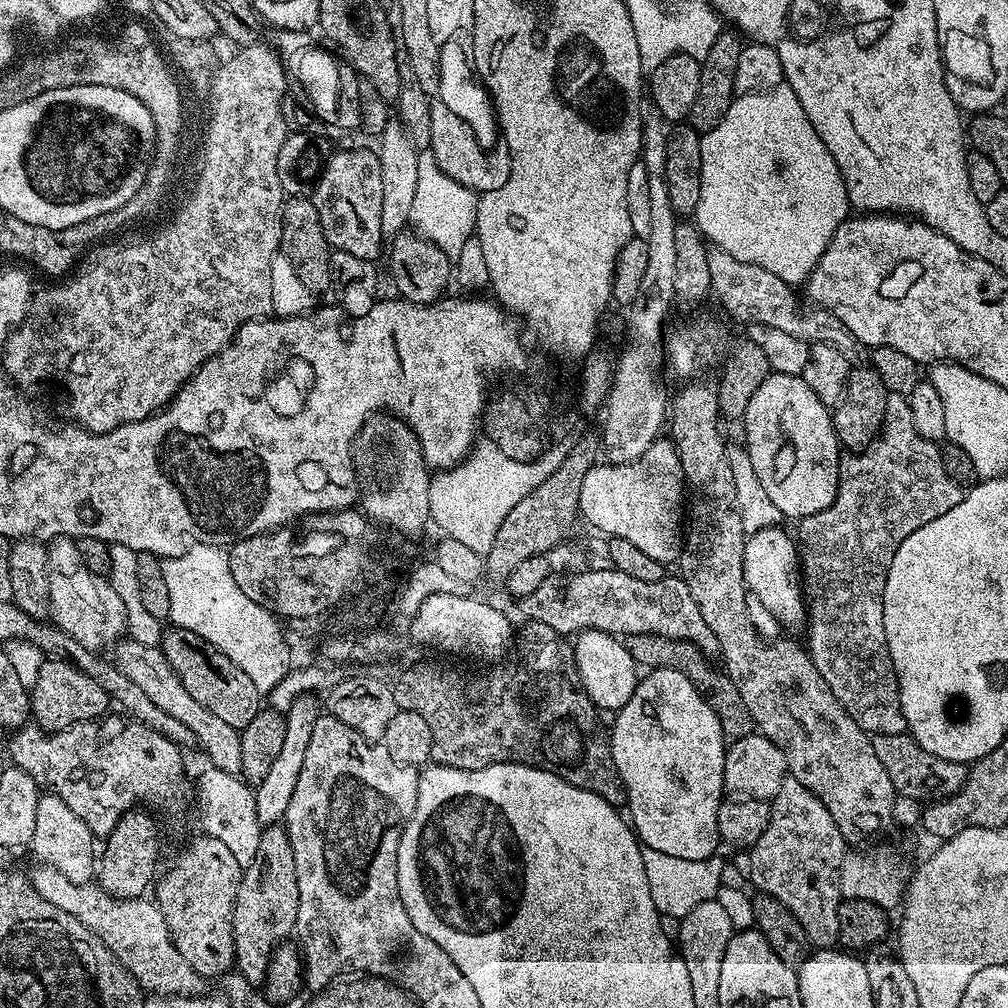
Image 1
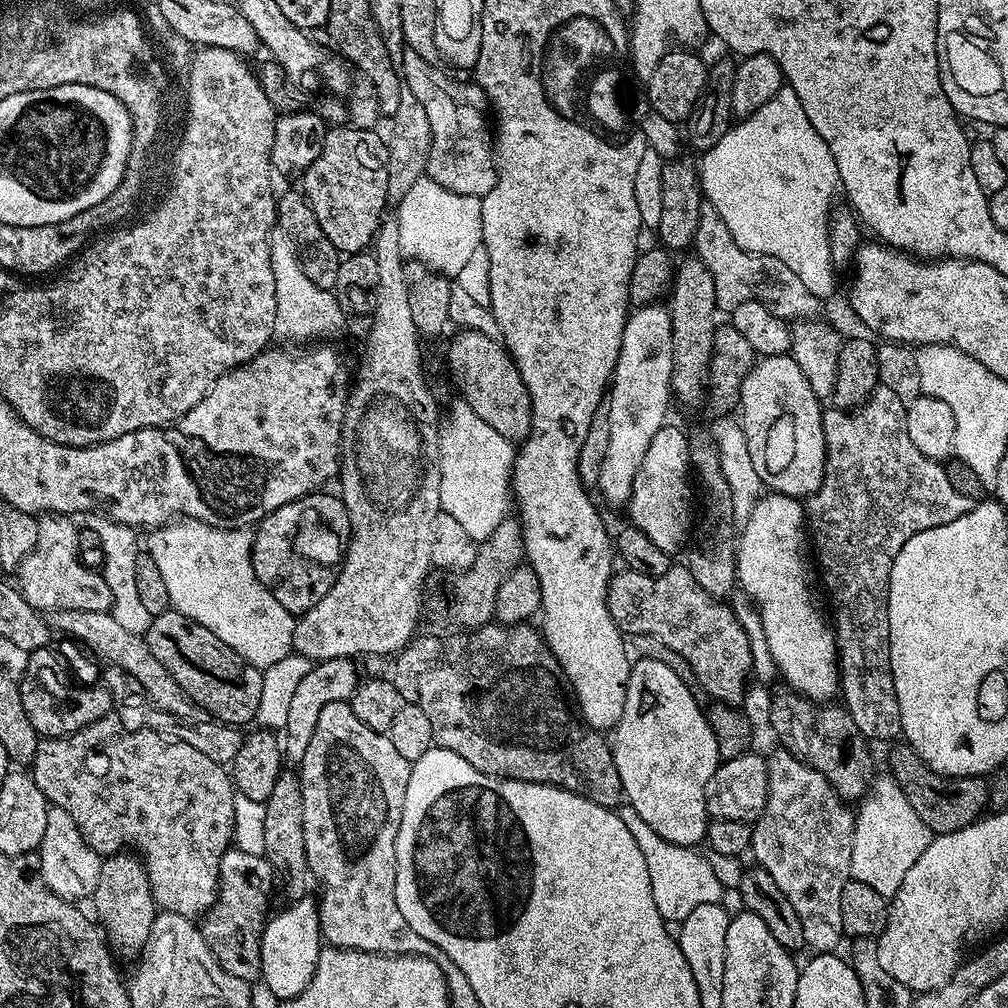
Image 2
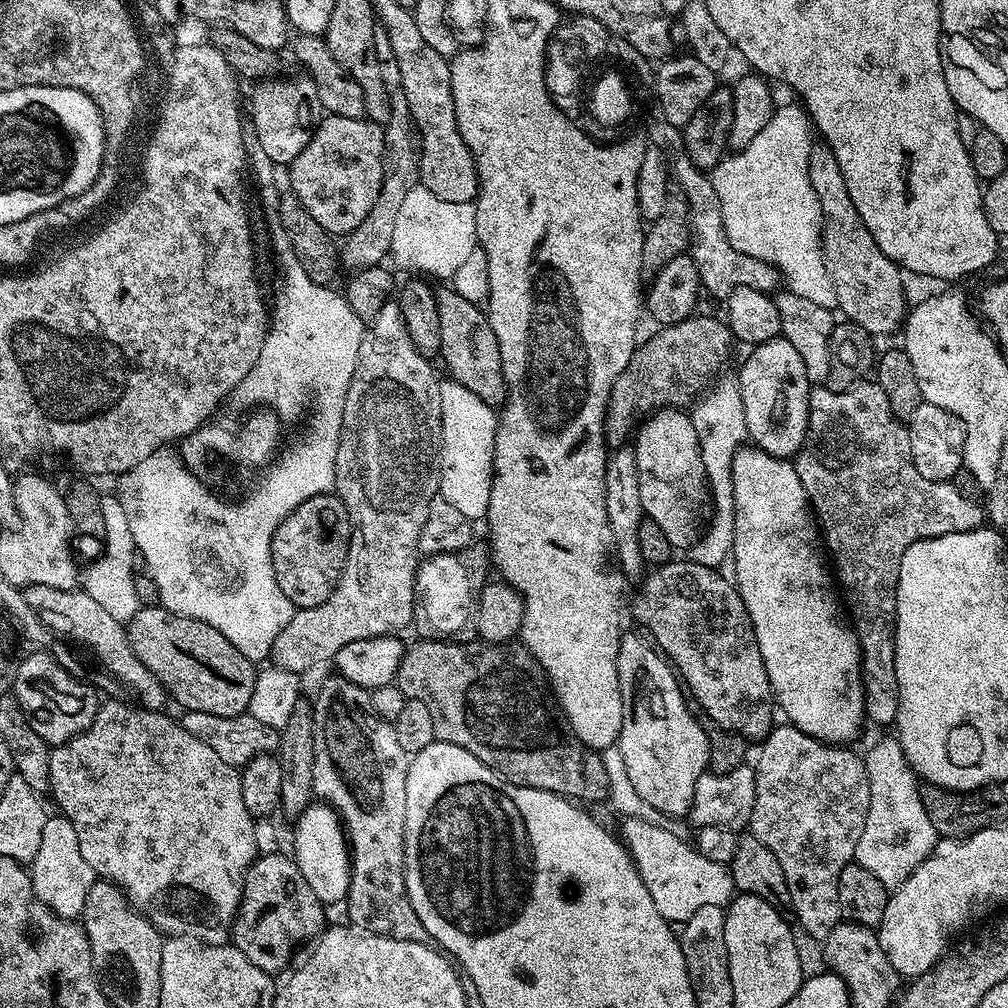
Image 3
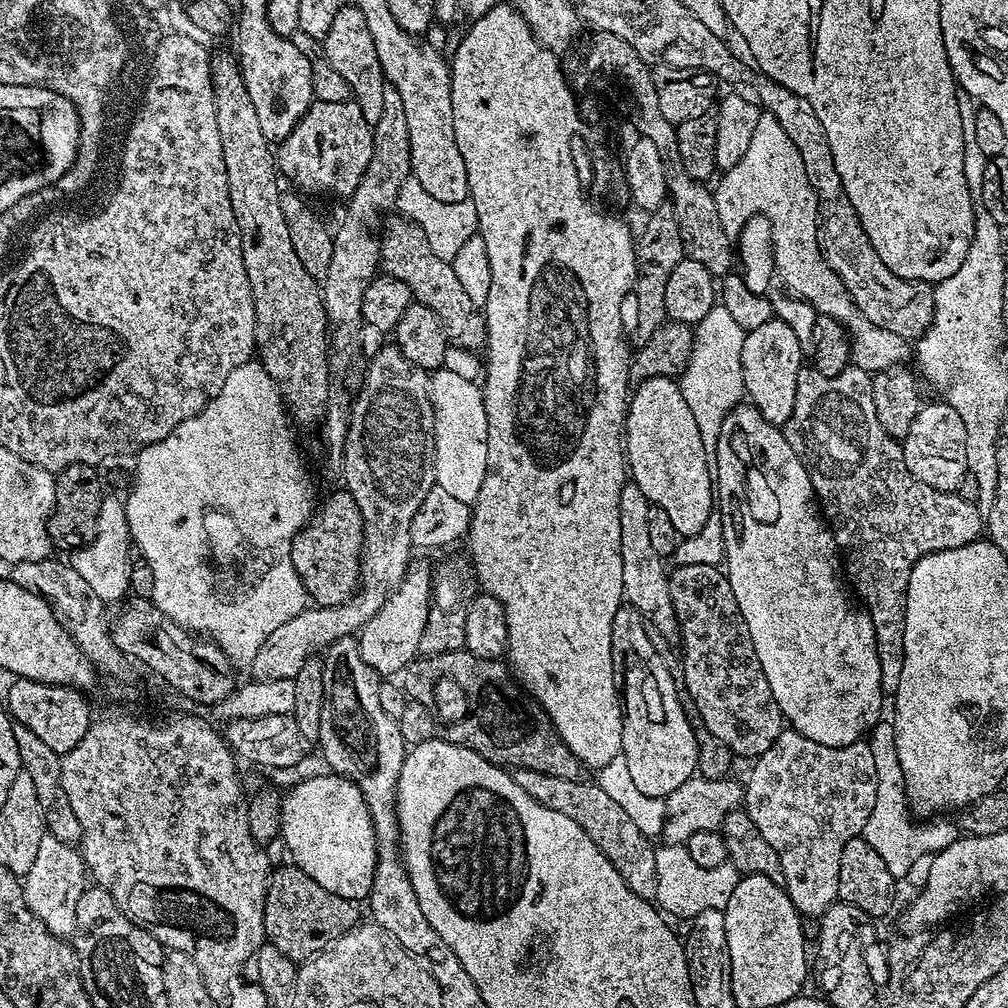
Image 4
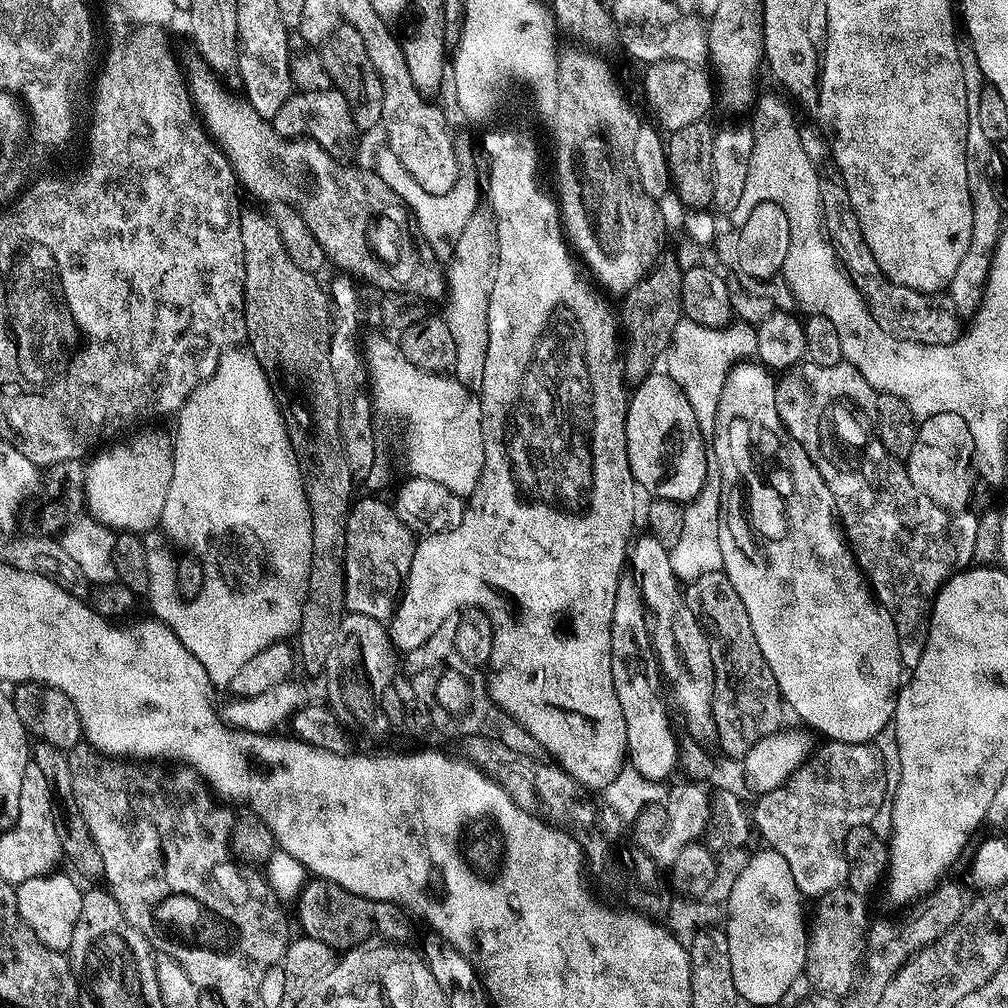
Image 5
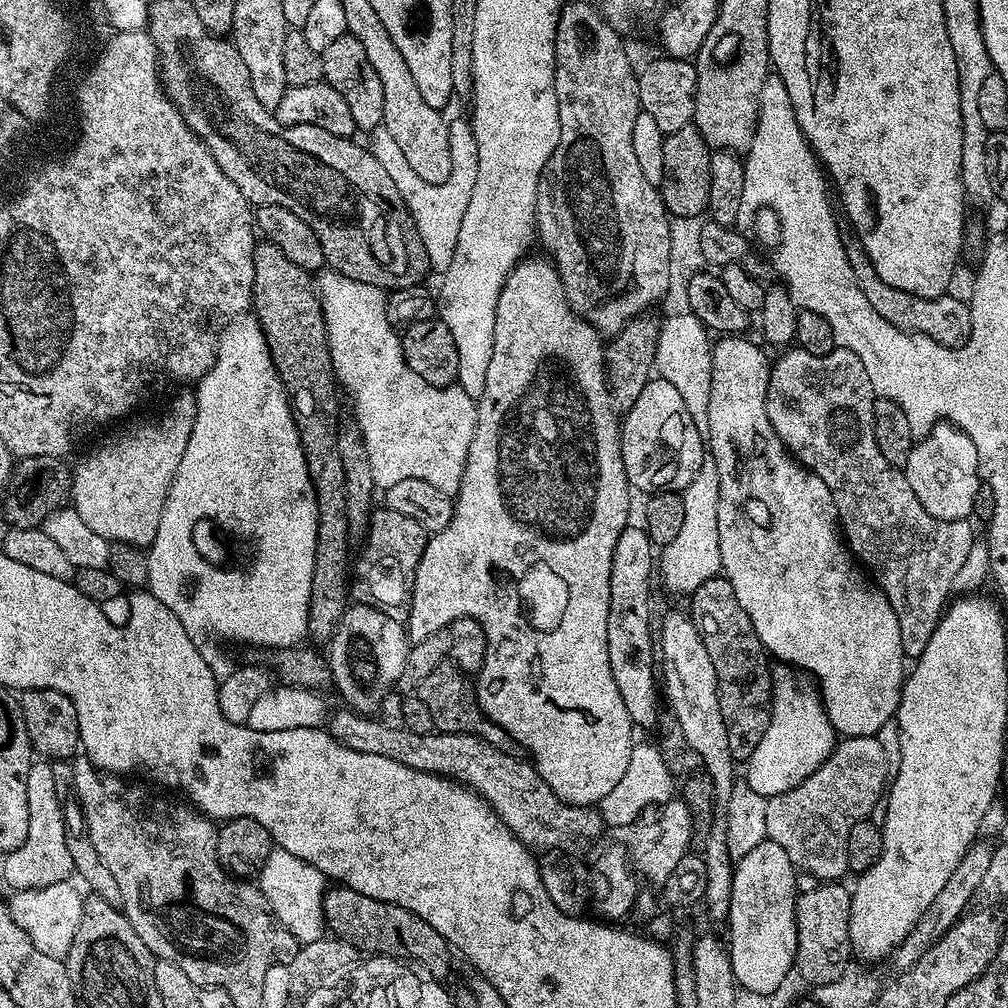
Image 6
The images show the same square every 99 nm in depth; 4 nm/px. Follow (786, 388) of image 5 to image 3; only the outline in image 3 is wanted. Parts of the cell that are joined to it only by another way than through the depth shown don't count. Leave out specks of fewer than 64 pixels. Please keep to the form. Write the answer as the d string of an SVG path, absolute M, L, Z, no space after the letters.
M857 382L847 390L837 390L832 386L813 387L808 394L808 429L804 435L804 446L796 453L794 463L818 521L823 547L830 557L835 579L842 589L847 615L860 643L865 717L871 723L873 720L876 724L895 725L898 714L898 682L894 666L896 583L902 554L906 554L908 547L919 540L981 527L986 520L985 509L979 503L960 497L951 482L922 478L922 474L918 474L918 466L914 466L910 454L905 421L892 413L882 386L875 382Z

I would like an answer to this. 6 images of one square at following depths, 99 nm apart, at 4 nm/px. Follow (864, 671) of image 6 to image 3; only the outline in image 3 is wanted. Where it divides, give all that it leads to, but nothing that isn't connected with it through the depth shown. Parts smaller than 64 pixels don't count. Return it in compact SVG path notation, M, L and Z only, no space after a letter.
M748 447L739 448L732 459L736 517L730 565L736 571L734 583L748 611L748 621L756 635L758 650L762 650L762 662L770 678L775 703L779 711L781 708L788 715L785 716L787 723L815 740L844 746L852 742L848 740L854 739L860 727L866 724L860 643L856 630L842 611L842 600L826 563L822 536L806 490L796 473L795 463L771 456L763 447Z

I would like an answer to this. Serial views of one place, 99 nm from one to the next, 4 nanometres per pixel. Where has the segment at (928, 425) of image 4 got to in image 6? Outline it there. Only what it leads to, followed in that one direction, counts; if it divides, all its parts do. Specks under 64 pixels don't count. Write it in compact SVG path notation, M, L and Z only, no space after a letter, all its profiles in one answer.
M947 422L935 424L927 436L917 439L910 450L910 458L906 458L903 469L906 482L910 482L910 490L926 506L926 510L939 520L968 520L972 516L975 494L982 483L980 478L980 463L978 450L974 450L974 442L961 428Z

